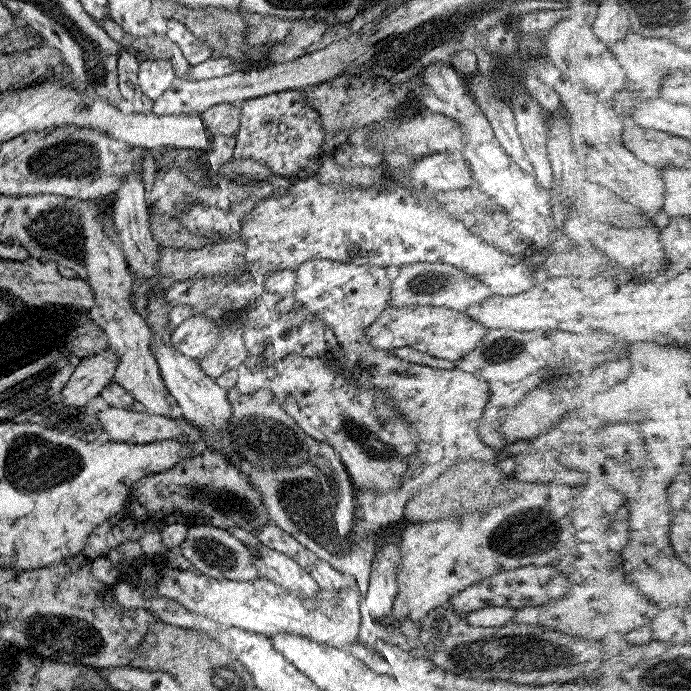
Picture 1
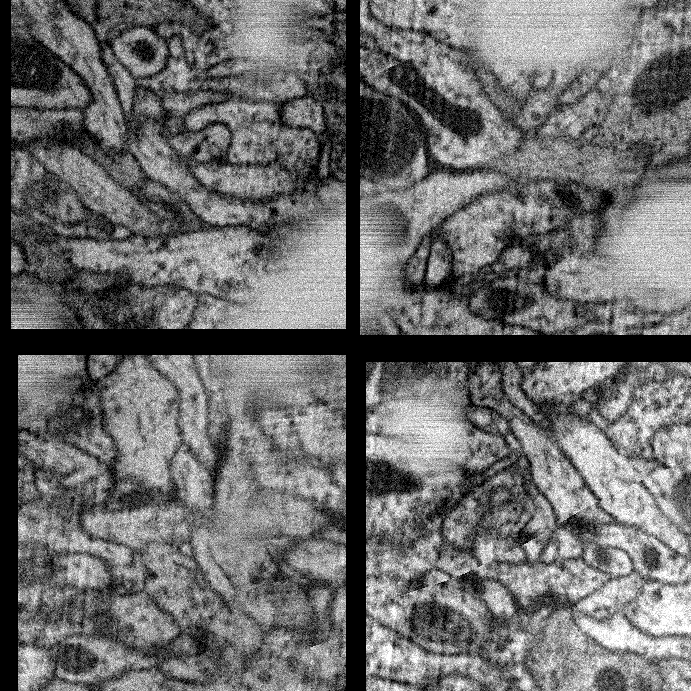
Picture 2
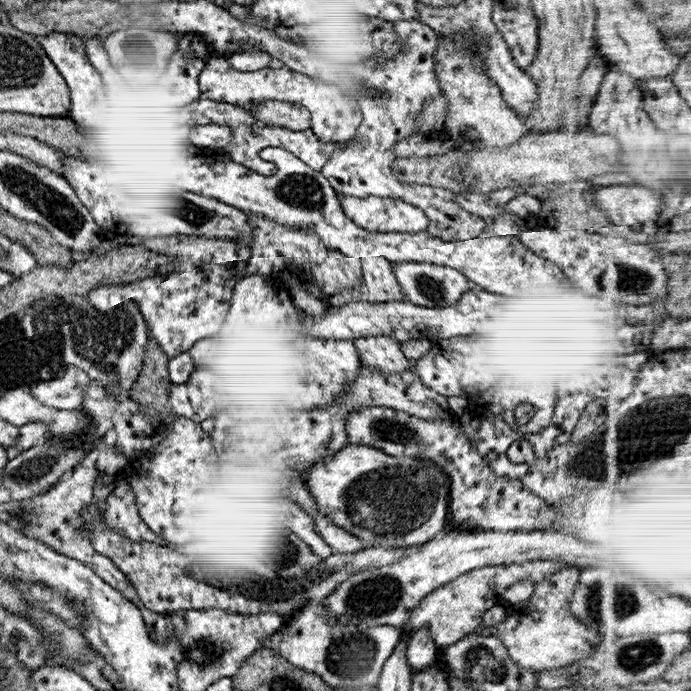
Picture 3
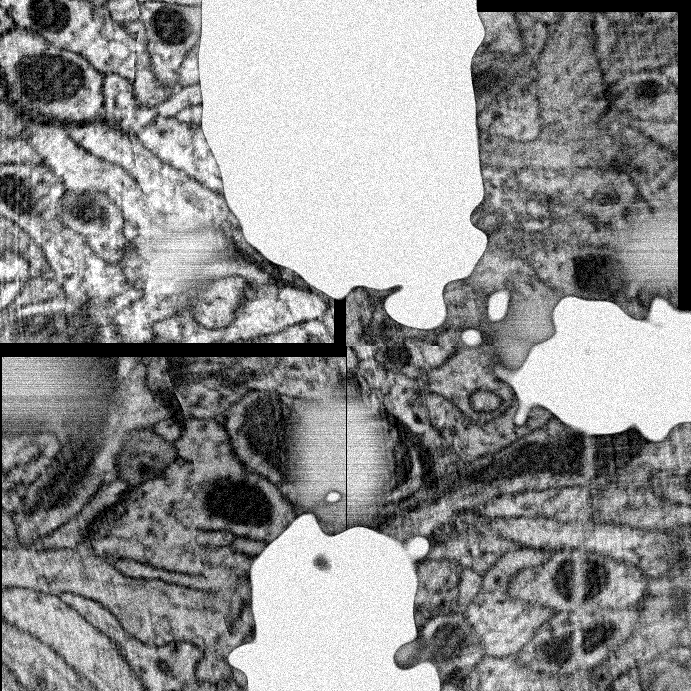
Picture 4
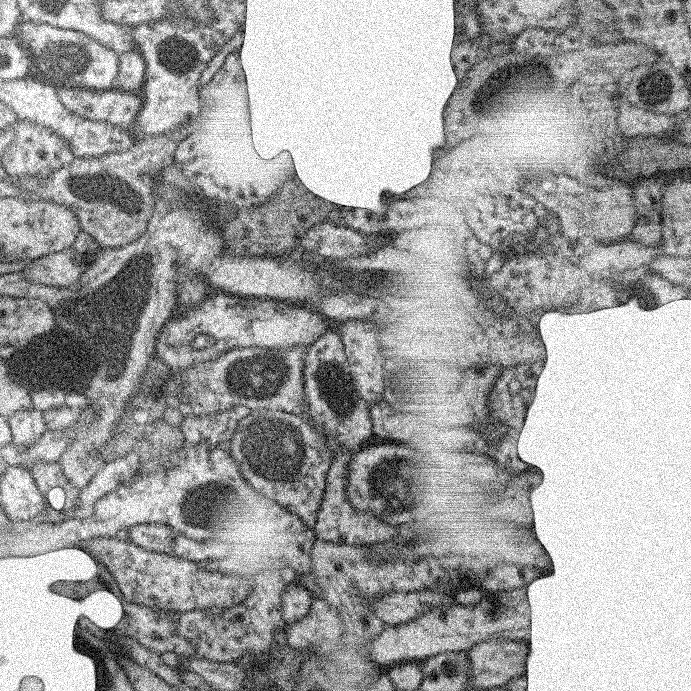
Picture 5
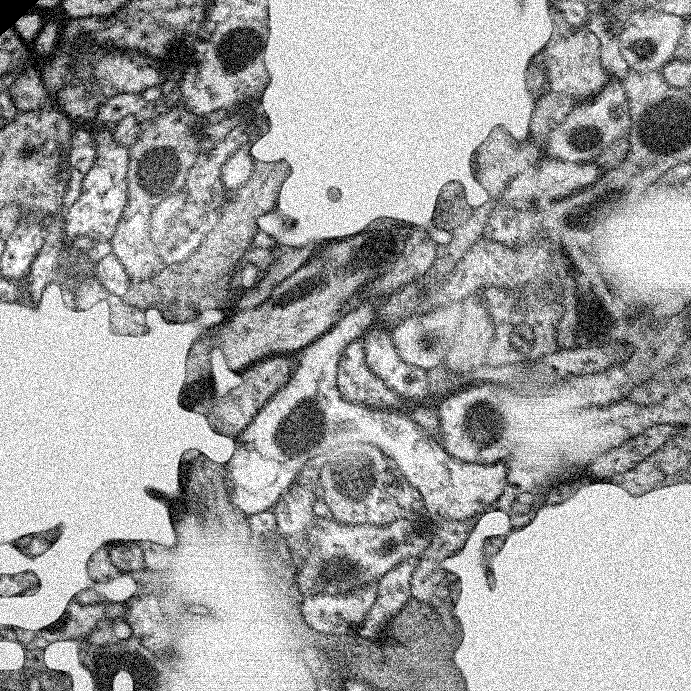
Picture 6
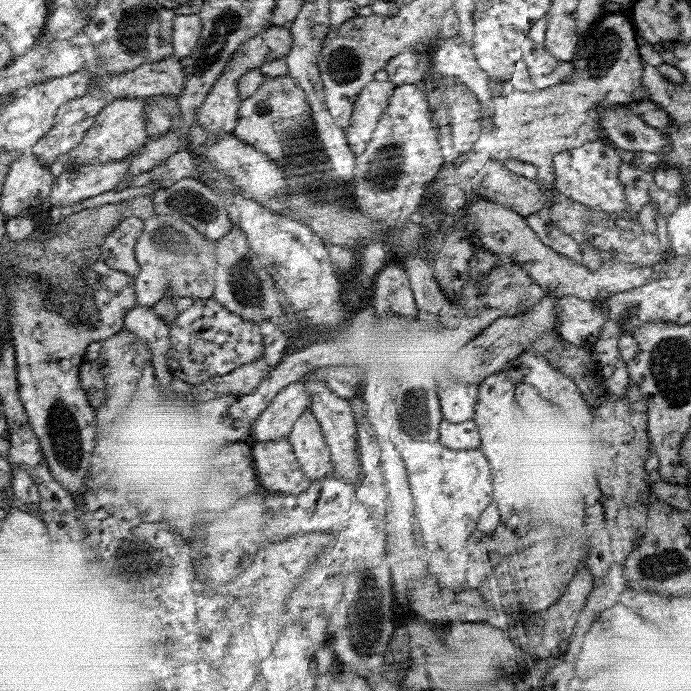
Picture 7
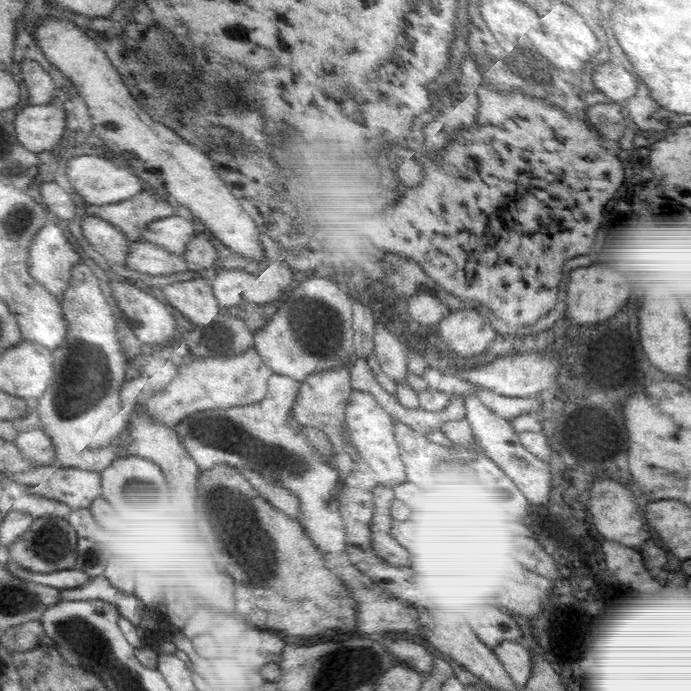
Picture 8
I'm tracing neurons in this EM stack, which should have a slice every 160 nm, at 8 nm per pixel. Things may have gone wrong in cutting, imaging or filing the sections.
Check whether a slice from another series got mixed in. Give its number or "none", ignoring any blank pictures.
8

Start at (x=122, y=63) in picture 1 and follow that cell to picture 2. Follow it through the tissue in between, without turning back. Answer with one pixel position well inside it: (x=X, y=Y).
(x=124, y=82)

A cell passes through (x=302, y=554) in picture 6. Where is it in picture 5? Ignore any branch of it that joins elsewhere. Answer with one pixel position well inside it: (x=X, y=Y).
(x=212, y=429)

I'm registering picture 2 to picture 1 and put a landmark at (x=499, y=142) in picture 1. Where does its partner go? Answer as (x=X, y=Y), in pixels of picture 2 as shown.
(x=152, y=528)

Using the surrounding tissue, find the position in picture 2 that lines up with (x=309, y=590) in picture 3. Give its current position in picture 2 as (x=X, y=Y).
(x=678, y=589)

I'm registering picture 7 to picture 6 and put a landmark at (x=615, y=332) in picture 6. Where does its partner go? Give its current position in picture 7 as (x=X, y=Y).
(x=241, y=611)

